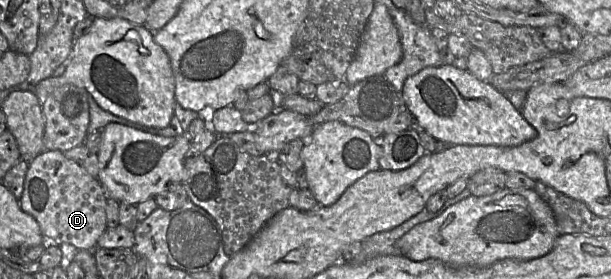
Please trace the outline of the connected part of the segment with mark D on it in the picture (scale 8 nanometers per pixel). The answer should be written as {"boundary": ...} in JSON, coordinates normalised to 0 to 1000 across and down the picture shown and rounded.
{"boundary":[[[72,538],[51,581],[41,631],[31,742],[62,799],[75,871],[113,871],[128,896],[149,896],[175,821],[177,699],[160,642],[97,538]]]}

